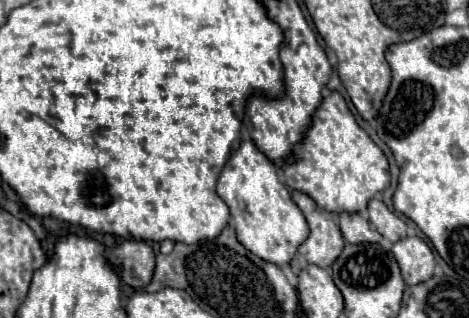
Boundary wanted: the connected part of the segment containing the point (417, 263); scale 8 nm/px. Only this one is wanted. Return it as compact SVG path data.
M410 236L410 238L398 240L392 246L392 254L400 264L402 278L406 284L420 284L432 278L436 262L430 246L422 238Z

